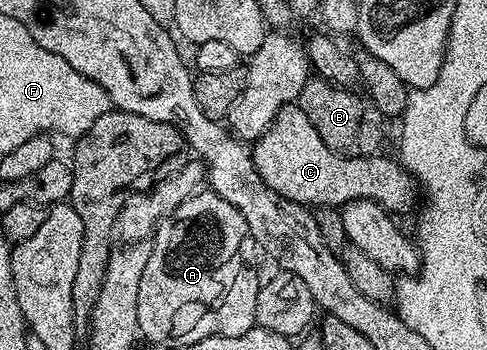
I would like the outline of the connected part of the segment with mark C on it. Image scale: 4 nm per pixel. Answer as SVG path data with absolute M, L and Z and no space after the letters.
M300 104L283 106L264 135L252 142L251 152L259 179L288 201L306 207L340 207L349 201L376 201L390 215L418 208L419 186L400 160L392 161L382 155L345 157L337 153L319 139L319 131L303 115Z

